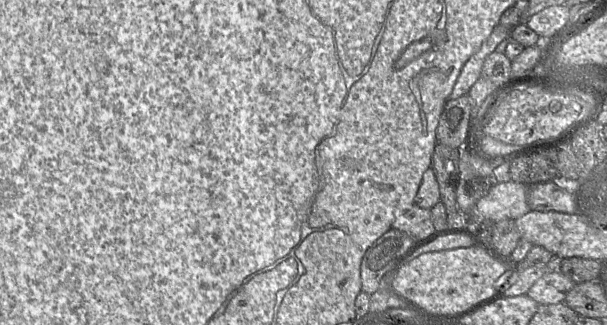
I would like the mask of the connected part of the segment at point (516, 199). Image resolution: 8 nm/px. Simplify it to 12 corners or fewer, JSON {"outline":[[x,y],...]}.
{"outline":[[495,183],[471,222],[517,219],[530,211],[529,185]]}

